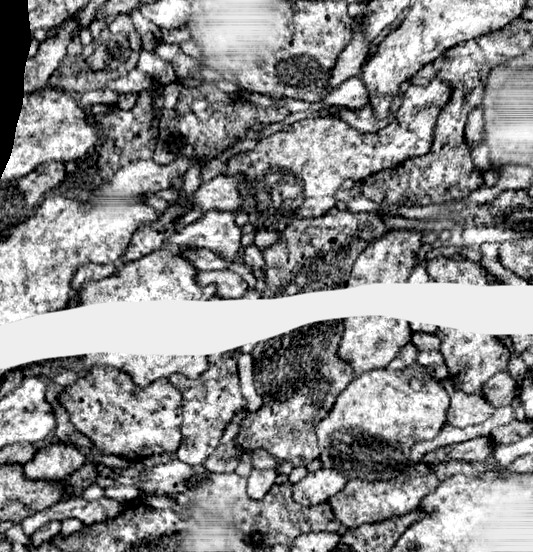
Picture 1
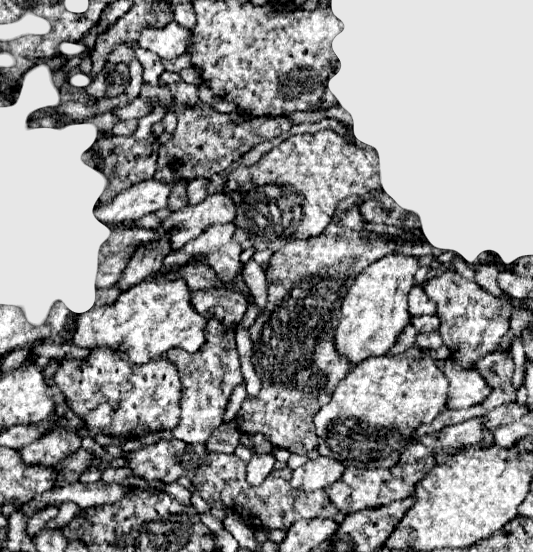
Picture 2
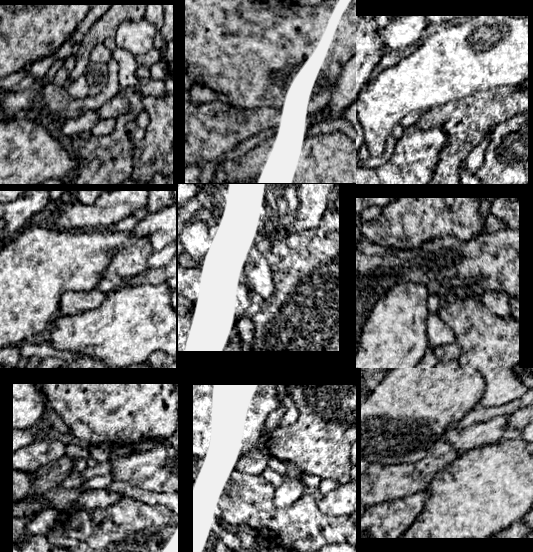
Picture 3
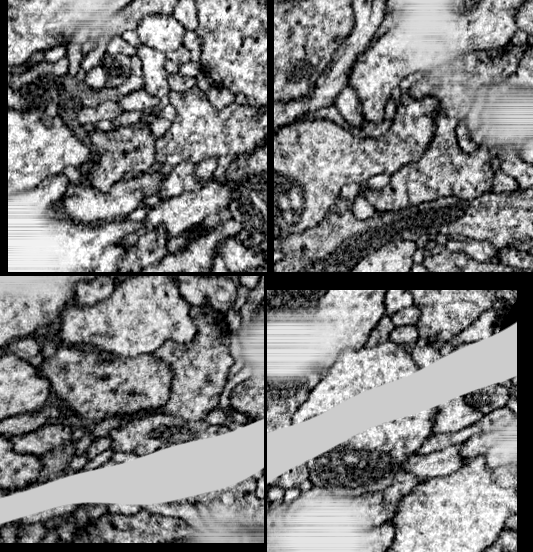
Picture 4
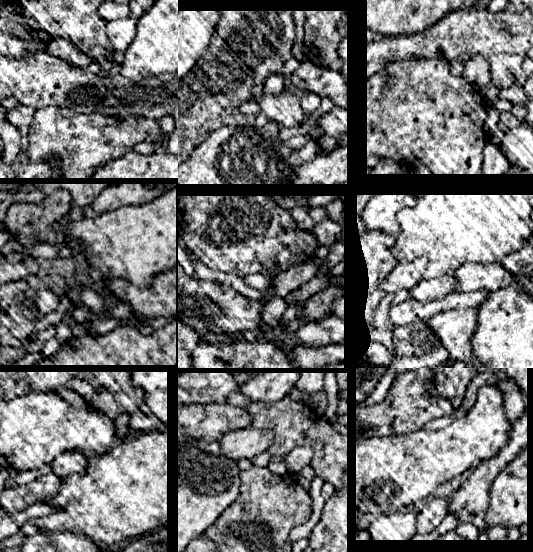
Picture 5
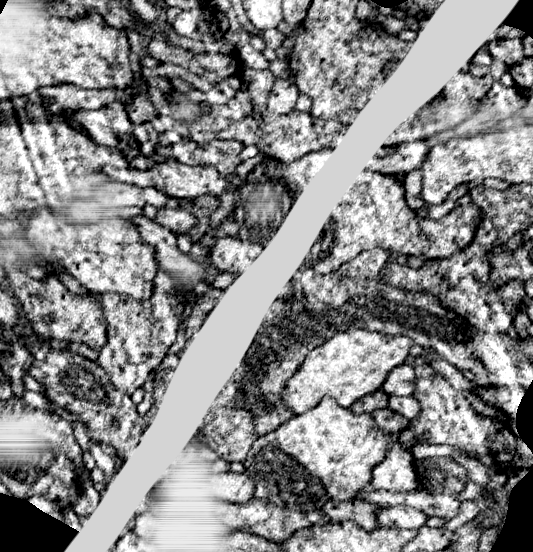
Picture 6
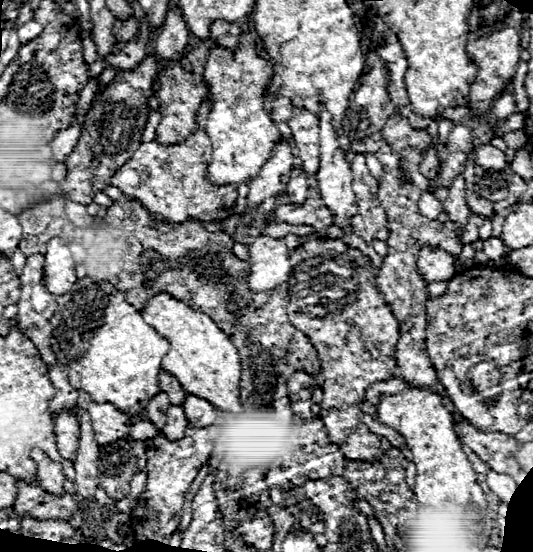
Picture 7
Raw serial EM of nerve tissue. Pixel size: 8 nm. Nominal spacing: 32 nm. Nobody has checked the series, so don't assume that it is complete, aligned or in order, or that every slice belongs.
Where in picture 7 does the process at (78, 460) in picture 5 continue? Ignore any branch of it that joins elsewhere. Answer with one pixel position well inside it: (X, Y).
(279, 108)

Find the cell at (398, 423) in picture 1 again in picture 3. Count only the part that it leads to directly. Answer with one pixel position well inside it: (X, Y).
(419, 401)

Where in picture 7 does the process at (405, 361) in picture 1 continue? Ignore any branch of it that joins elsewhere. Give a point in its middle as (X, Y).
(173, 390)

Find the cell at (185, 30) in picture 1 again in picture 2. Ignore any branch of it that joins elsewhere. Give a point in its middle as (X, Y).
(183, 62)

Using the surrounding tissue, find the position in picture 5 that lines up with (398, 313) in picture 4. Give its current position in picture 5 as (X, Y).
(121, 17)

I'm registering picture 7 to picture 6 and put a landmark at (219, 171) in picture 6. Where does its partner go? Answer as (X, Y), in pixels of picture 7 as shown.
(353, 221)

